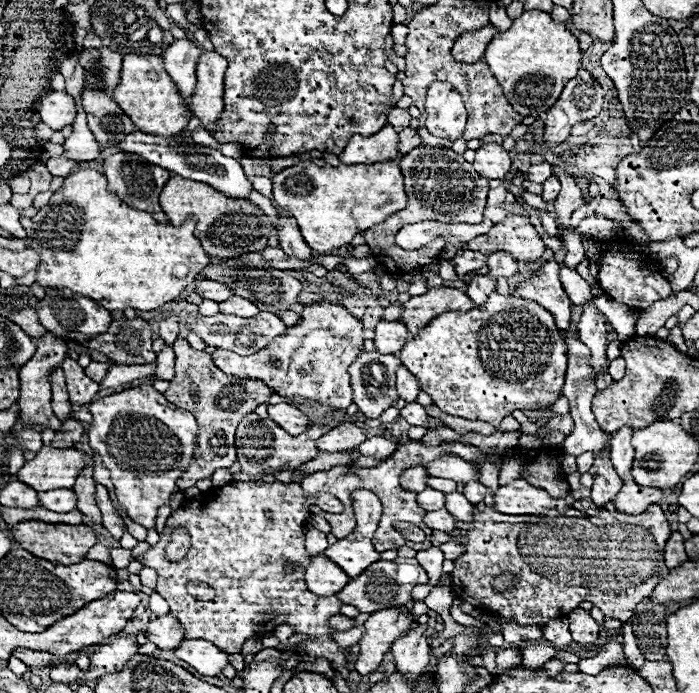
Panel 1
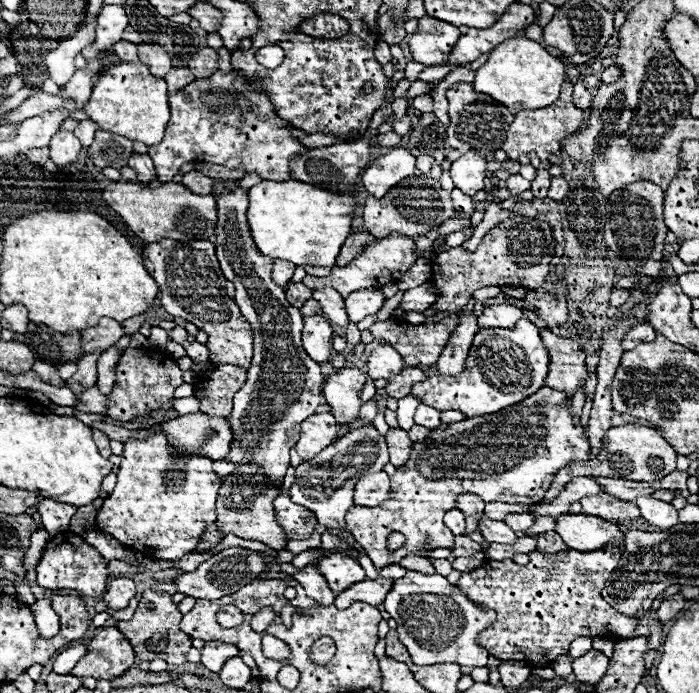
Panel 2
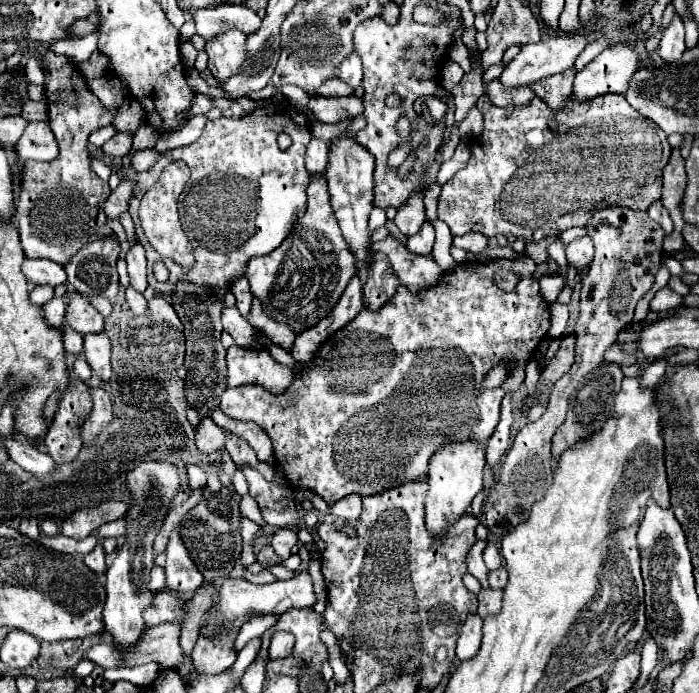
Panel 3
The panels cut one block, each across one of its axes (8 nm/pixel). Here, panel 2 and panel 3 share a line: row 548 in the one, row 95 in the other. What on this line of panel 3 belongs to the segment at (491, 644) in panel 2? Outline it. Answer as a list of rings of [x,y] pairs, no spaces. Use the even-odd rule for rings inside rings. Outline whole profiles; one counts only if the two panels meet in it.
[[[604,94],[604,96],[596,96],[592,100],[586,100],[586,102],[578,102],[572,96],[568,96],[564,106],[560,106],[556,110],[552,110],[544,100],[534,96],[530,100],[530,106],[522,106],[516,112],[512,112],[510,116],[506,114],[506,108],[490,106],[490,110],[484,114],[482,134],[470,138],[470,142],[472,144],[470,144],[468,166],[462,168],[456,176],[442,186],[443,189],[438,199],[438,218],[444,220],[450,226],[454,236],[464,236],[466,232],[482,232],[484,236],[492,238],[492,236],[498,236],[498,234],[512,232],[516,238],[524,238],[526,242],[538,242],[546,236],[556,236],[562,230],[568,230],[568,228],[574,228],[574,226],[586,226],[586,222],[592,218],[592,214],[600,208],[626,206],[626,208],[632,208],[632,210],[648,210],[648,206],[660,198],[662,168],[668,164],[670,152],[672,152],[664,130],[660,130],[654,122],[648,122],[648,118],[640,118],[640,114],[636,114],[636,110],[632,110],[632,106],[628,106],[628,102],[622,94]],[[552,116],[558,122],[556,130],[550,128]]]

